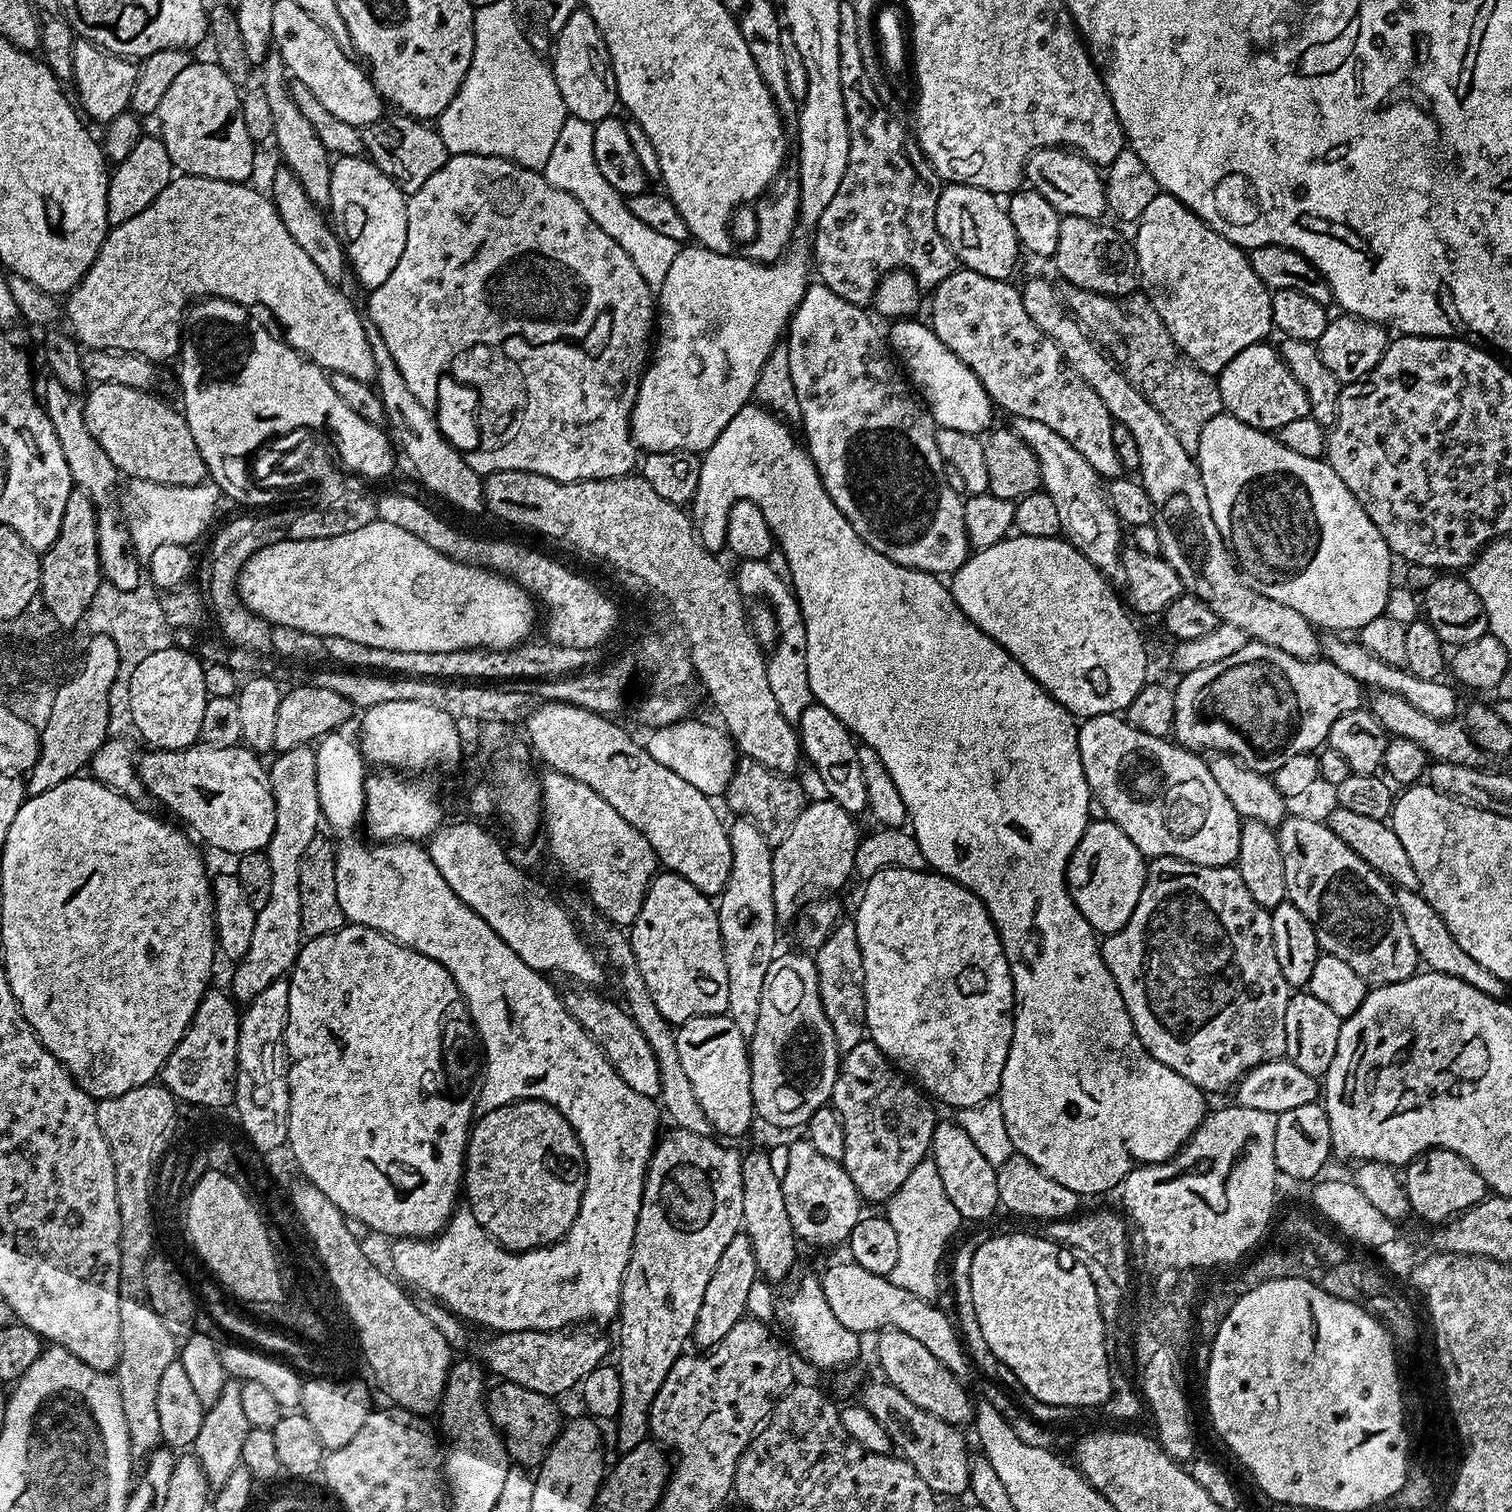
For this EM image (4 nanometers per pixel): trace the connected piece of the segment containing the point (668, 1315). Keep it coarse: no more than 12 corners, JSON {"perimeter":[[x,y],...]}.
{"perimeter":[[669,1127],[620,1287],[620,1454],[741,1235],[741,1153]]}

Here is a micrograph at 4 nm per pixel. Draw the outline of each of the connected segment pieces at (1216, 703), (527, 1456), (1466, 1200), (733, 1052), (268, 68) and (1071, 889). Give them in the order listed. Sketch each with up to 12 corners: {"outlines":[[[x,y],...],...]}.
{"outlines":[[[1250,642],[1183,673],[1175,743],[1276,772],[1365,692]],[[497,1383],[488,1417],[509,1457],[536,1466],[560,1434],[557,1401]],[[1430,1148],[1402,1181],[1411,1211],[1439,1226],[1486,1195],[1466,1158]],[[731,1016],[675,1029],[717,1137],[754,1121],[749,1041]],[[279,51],[262,87],[283,163],[330,205],[330,153],[298,110]],[[1093,819],[1068,860],[1068,893],[1092,931],[1122,930],[1146,857]]]}

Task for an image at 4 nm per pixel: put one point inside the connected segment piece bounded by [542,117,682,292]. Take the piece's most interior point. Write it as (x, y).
(571, 166)

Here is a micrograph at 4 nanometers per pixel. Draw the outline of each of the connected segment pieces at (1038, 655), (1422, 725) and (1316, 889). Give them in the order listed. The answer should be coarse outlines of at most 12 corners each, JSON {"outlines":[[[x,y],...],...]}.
{"outlines":[[[1067,539],[950,576],[962,614],[1077,718],[1123,713],[1148,648]],[[1380,690],[1370,711],[1384,731],[1436,760],[1475,768],[1485,753],[1459,719],[1435,720]],[[1323,819],[1278,825],[1288,900],[1369,986],[1415,976],[1393,885]]]}

